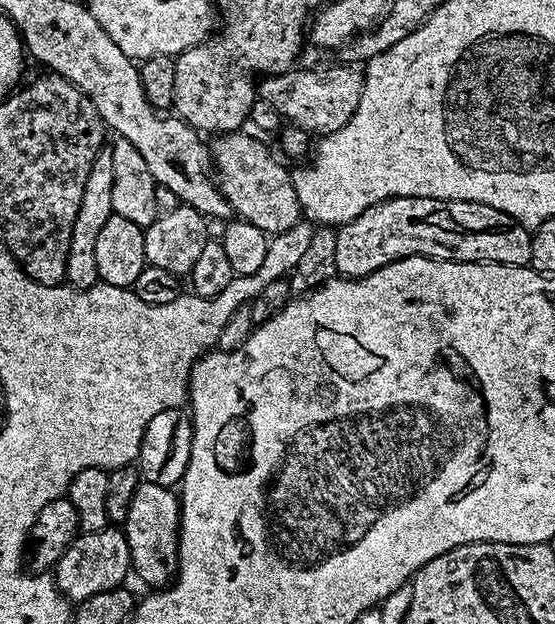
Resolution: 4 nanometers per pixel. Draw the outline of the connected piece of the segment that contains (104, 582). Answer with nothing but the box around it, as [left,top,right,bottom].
[53,526,131,602]

